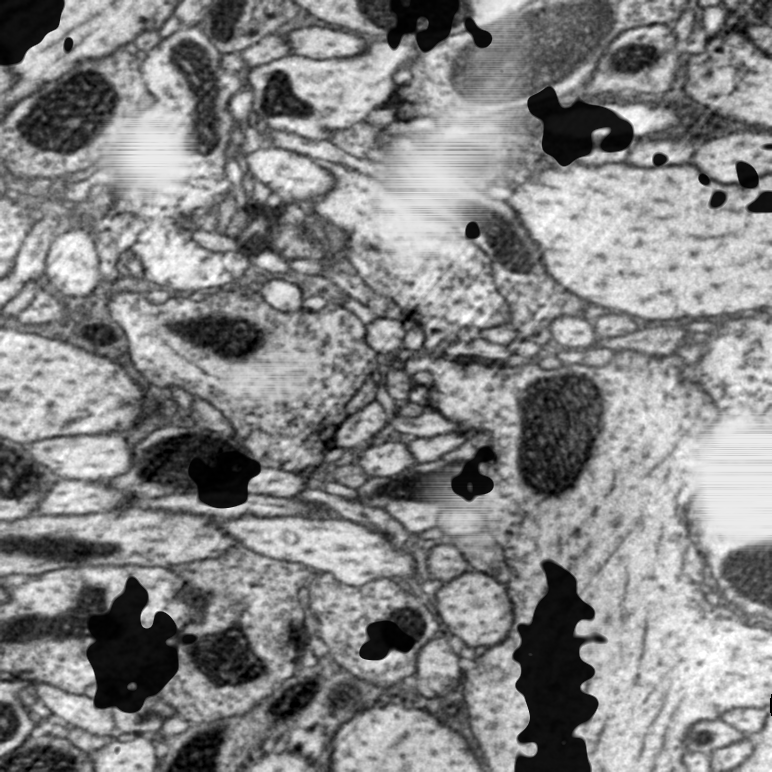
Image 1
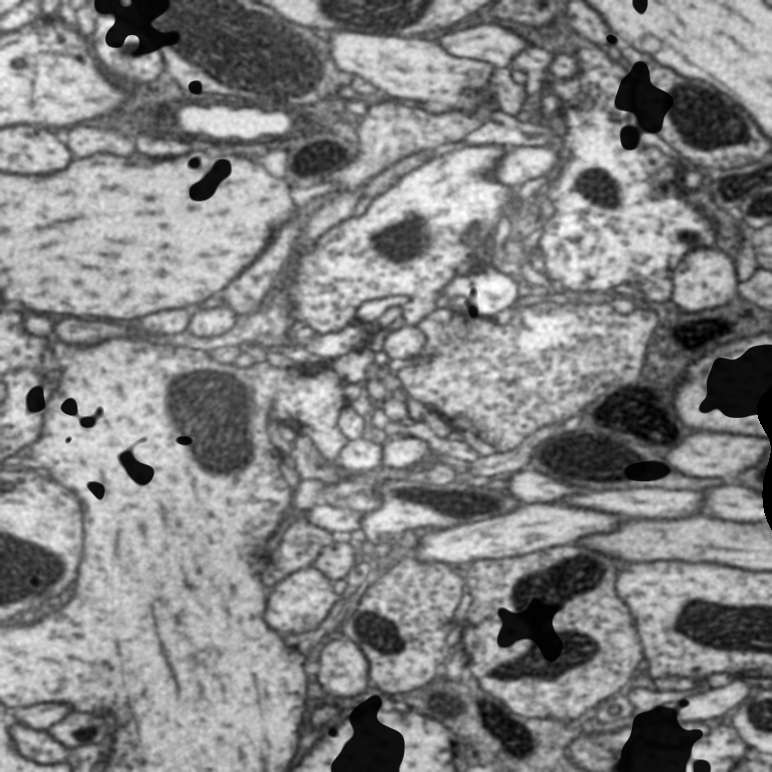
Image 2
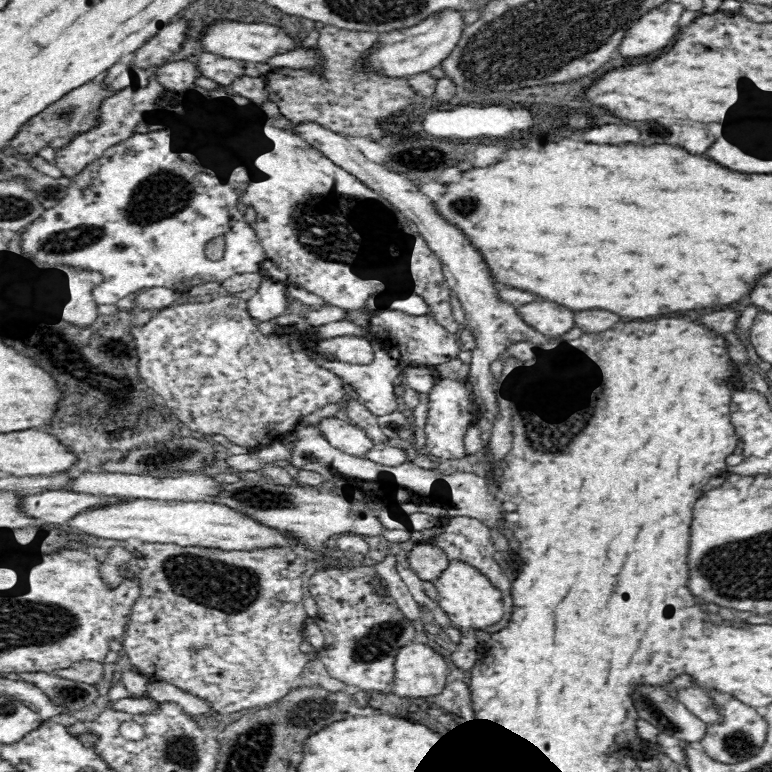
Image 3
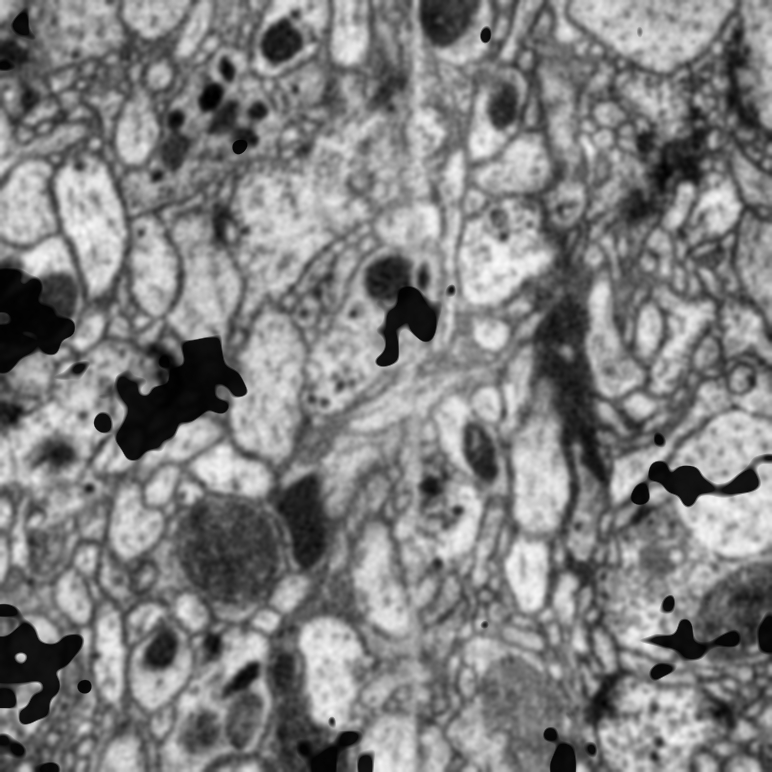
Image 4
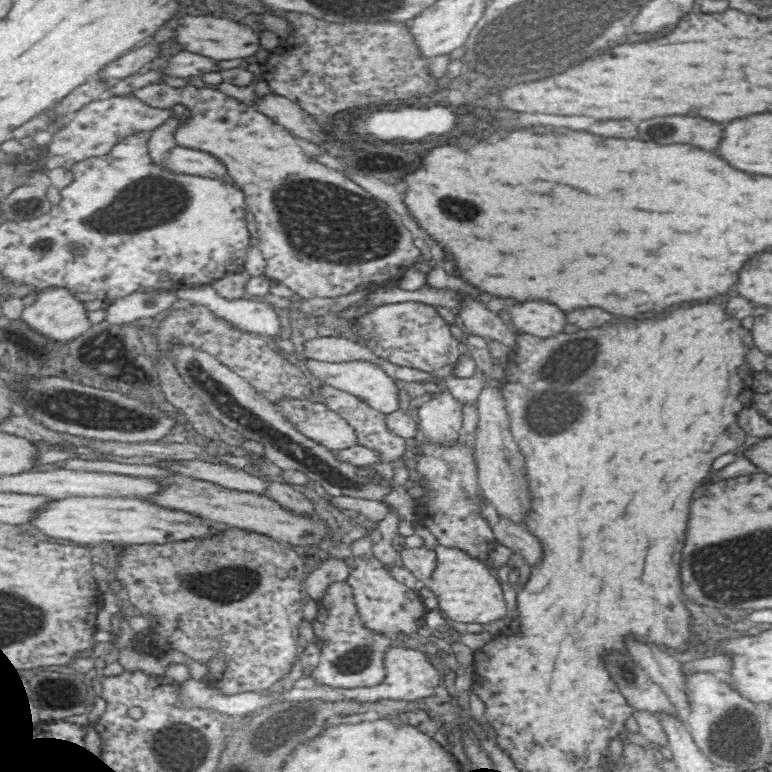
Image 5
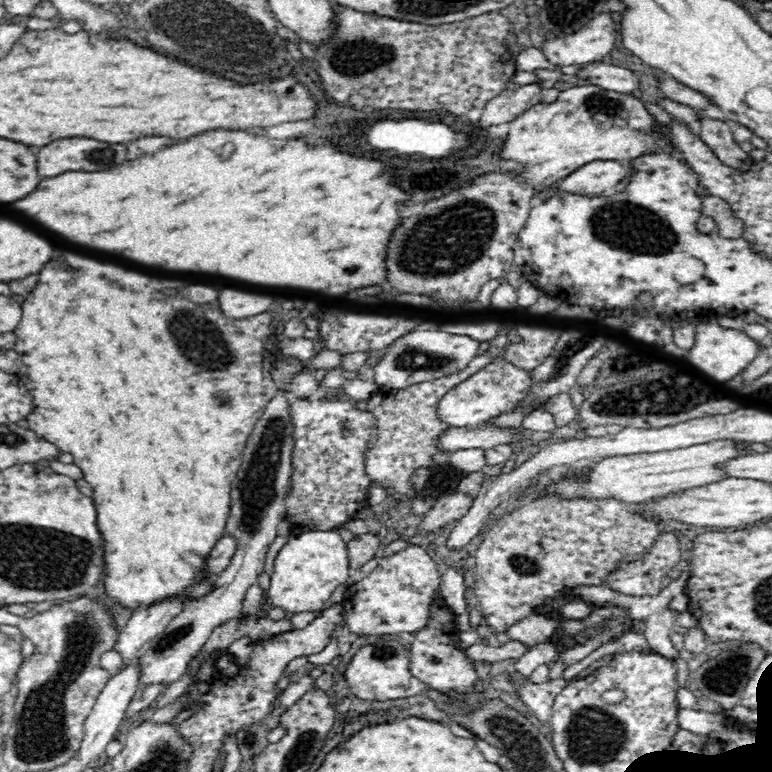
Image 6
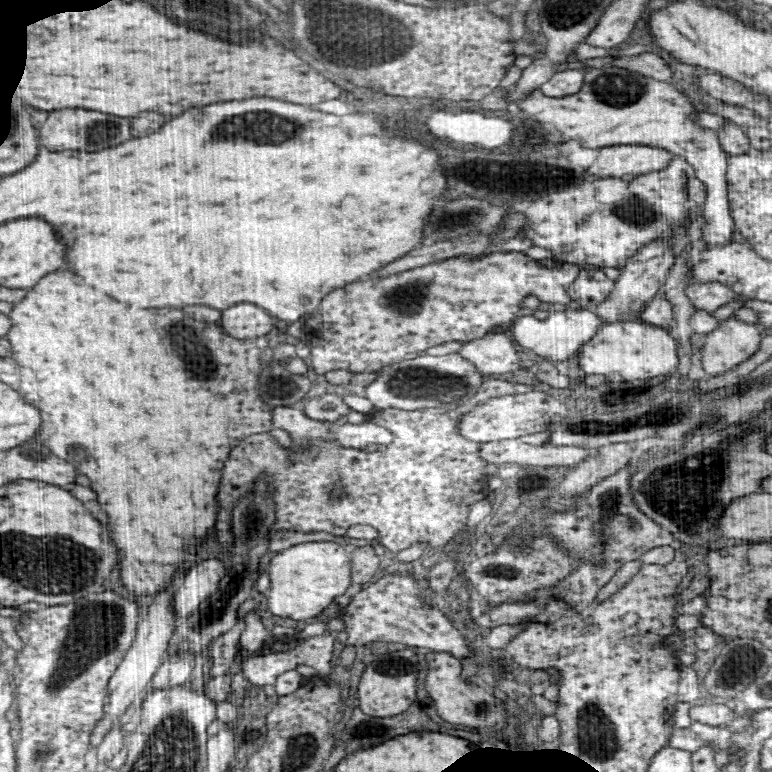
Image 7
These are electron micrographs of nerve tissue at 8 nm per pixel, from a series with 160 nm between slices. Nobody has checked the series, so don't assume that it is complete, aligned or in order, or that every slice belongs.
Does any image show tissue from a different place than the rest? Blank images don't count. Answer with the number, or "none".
4

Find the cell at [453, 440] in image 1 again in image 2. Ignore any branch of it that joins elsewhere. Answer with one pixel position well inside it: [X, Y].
[358, 455]

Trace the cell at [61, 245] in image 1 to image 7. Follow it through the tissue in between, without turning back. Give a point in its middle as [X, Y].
[735, 341]

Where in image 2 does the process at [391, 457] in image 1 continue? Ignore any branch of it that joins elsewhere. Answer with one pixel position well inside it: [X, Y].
[406, 451]

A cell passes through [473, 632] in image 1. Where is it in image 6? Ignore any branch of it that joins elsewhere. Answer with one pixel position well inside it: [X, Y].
[308, 568]

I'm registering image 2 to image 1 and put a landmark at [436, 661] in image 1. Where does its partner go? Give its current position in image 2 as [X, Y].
[335, 661]

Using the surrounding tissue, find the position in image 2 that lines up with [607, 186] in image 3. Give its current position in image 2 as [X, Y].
[164, 186]

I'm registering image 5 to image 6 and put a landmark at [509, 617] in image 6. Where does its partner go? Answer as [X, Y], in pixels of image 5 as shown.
[264, 627]

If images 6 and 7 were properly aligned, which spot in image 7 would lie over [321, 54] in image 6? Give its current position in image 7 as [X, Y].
[324, 43]

